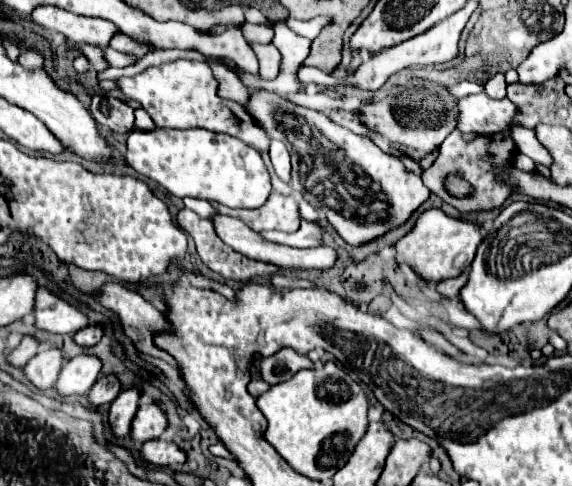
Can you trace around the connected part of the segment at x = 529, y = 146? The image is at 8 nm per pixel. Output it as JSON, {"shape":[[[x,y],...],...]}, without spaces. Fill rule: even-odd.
{"shape":[[[516,129],[516,133],[512,133],[512,137],[516,137],[516,145],[520,145],[520,153],[528,155],[534,163],[550,169],[552,165],[552,157],[546,149],[540,147],[540,141],[536,139],[534,131],[524,131],[524,129]]]}

